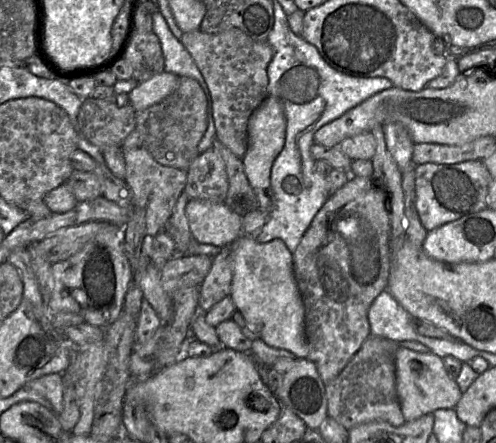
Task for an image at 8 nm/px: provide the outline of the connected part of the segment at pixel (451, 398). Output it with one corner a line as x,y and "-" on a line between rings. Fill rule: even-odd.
399,346
395,355
396,390
406,422
437,409
455,409
463,392
447,373
443,359
434,353
419,353

